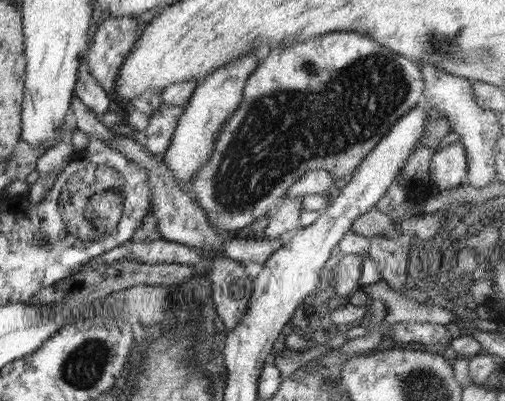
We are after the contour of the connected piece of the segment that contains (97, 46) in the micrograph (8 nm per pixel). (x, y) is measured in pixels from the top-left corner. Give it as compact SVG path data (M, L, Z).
M123 16L106 18L98 26L85 57L90 73L108 93L111 92L115 95L114 82L120 66L123 64L128 52L133 48L135 41L138 41L147 23L140 23L135 16Z

